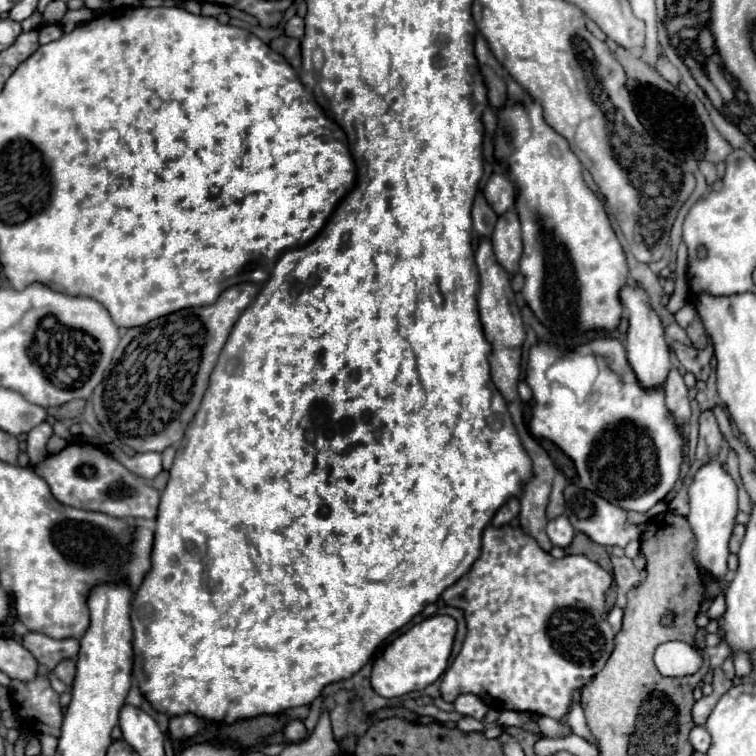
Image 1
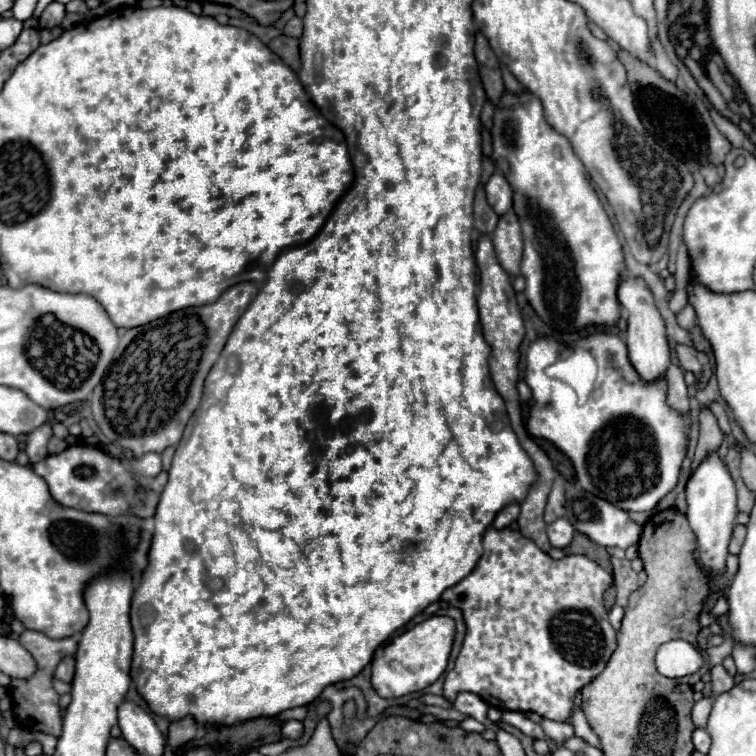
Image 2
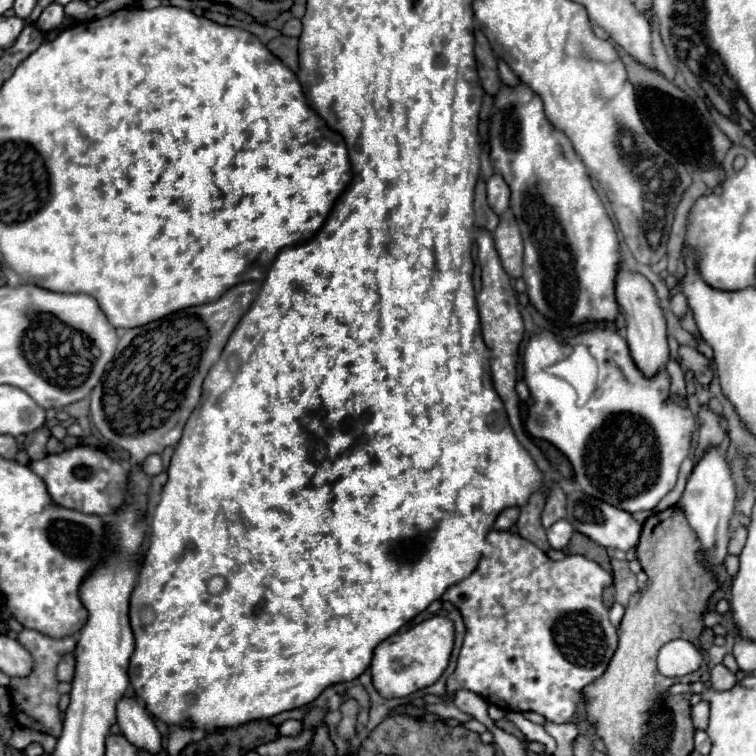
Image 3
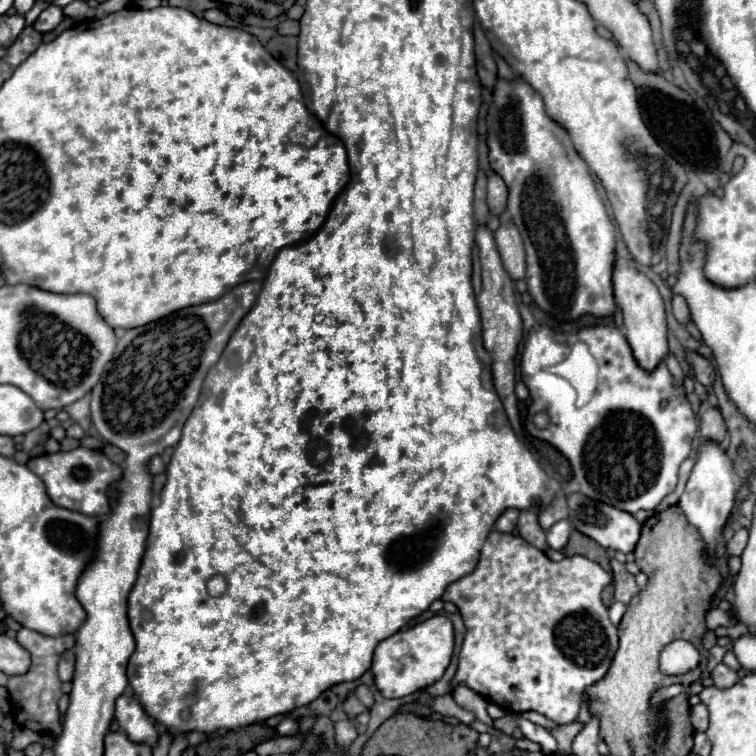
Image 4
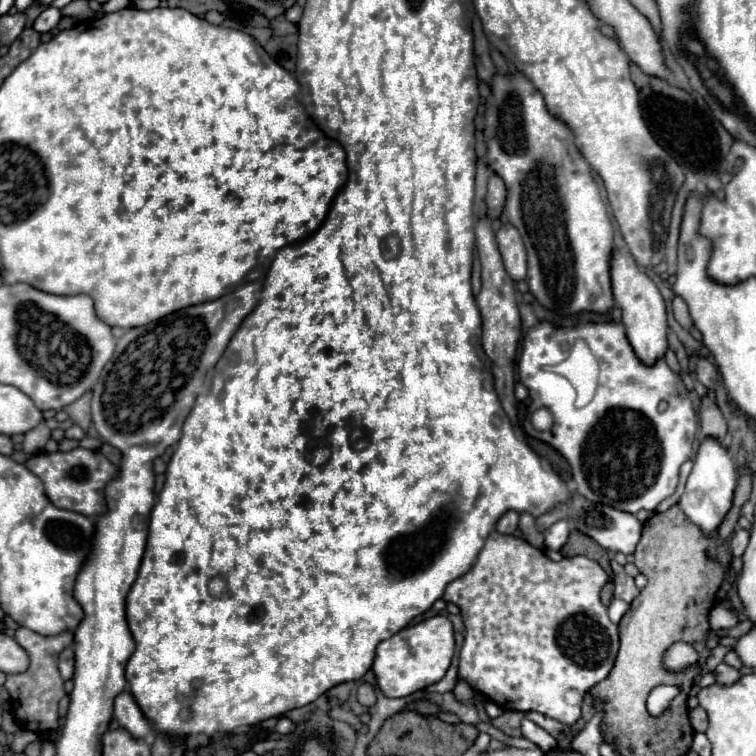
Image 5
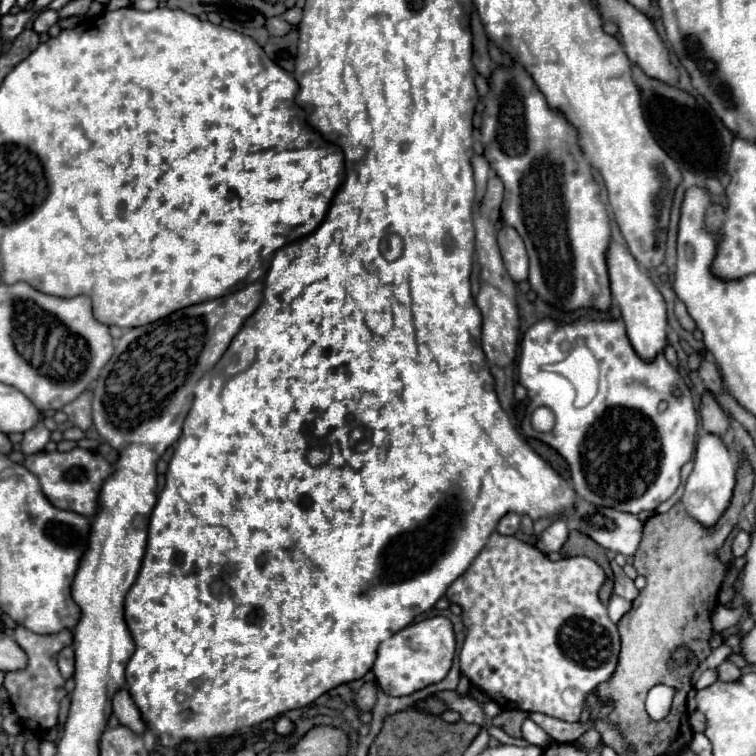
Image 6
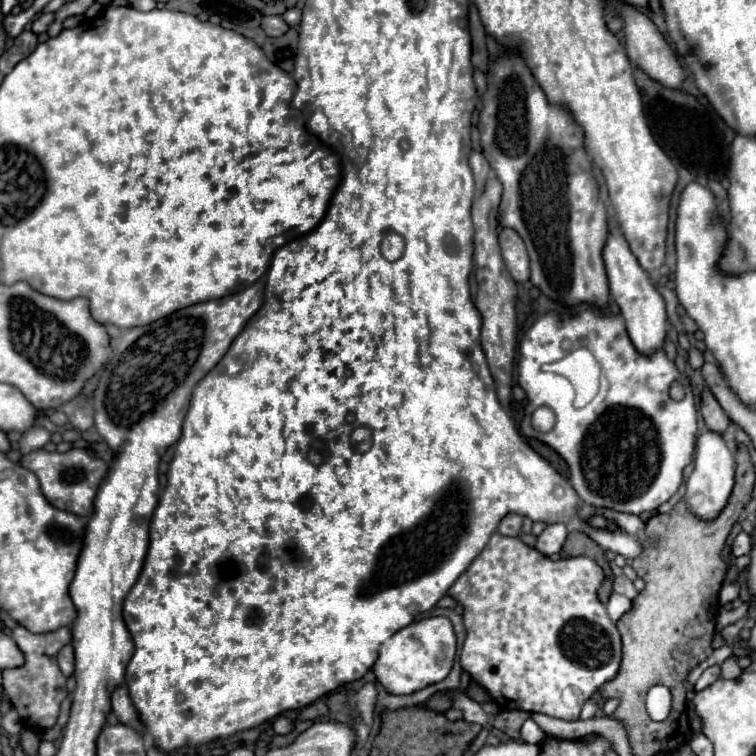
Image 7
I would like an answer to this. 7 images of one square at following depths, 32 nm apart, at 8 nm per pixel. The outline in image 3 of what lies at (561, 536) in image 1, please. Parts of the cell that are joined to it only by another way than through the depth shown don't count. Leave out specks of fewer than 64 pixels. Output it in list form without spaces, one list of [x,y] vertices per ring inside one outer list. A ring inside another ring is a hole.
[[[558,520],[556,524],[552,524],[548,530],[546,530],[546,536],[548,536],[548,542],[550,542],[550,546],[554,548],[554,550],[562,550],[566,544],[568,544],[568,540],[570,540],[570,536],[572,536],[572,524],[568,522],[568,520]]]

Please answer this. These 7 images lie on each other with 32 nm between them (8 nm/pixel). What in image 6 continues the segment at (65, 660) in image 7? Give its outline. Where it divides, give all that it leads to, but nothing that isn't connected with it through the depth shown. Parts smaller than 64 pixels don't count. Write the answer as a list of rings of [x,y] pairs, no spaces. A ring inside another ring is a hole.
[[[72,646],[62,648],[62,652],[58,654],[58,668],[60,668],[64,678],[72,676],[72,672],[74,672],[74,650],[72,650]]]

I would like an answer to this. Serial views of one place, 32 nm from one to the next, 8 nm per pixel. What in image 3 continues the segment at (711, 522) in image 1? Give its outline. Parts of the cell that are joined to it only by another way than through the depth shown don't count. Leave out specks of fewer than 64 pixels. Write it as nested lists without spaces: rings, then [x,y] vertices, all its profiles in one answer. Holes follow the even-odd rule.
[[[706,448],[706,456],[698,460],[698,464],[694,466],[688,478],[686,490],[680,500],[680,508],[684,510],[690,526],[696,530],[702,542],[702,550],[704,550],[704,558],[708,566],[722,564],[726,558],[728,530],[730,530],[730,522],[734,516],[734,506],[736,506],[736,486],[732,480],[730,464],[726,456],[720,454],[718,448]]]

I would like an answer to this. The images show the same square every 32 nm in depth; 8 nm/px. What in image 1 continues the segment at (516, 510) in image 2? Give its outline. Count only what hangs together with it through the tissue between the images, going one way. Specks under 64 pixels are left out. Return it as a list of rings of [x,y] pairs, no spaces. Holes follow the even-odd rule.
[[[512,498],[508,504],[504,504],[504,506],[496,512],[496,516],[492,518],[492,526],[496,526],[496,528],[506,526],[506,524],[514,522],[518,514],[520,514],[520,502],[518,502],[516,498]]]

